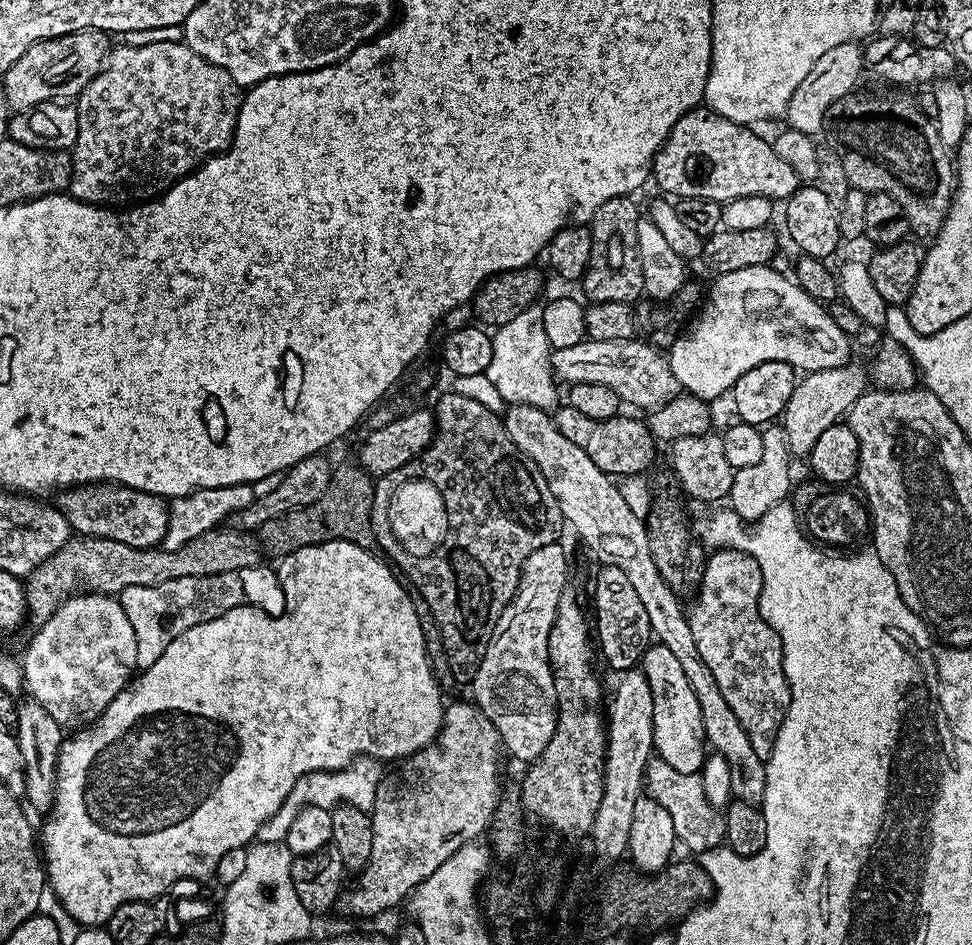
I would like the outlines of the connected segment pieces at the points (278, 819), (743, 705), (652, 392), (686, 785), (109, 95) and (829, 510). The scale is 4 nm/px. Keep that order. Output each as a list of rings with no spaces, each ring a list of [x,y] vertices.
[[[357,758],[346,768],[339,768],[336,772],[311,772],[298,782],[290,790],[290,794],[278,806],[278,810],[266,822],[262,822],[260,829],[256,831],[256,840],[262,843],[278,843],[286,838],[286,830],[290,830],[290,822],[294,814],[305,804],[313,804],[319,808],[329,810],[337,804],[348,804],[357,808],[359,812],[371,813],[374,806],[376,791],[380,785],[382,775],[381,765],[371,758]]]
[[[727,547],[707,557],[700,587],[686,613],[690,631],[702,659],[710,666],[727,705],[749,735],[755,753],[769,757],[778,730],[792,707],[792,688],[784,673],[780,635],[762,618],[762,566],[750,554]]]
[[[585,338],[574,346],[555,349],[552,371],[559,379],[561,376],[568,386],[578,382],[599,382],[602,386],[610,386],[610,390],[617,392],[625,405],[633,404],[643,410],[658,408],[681,391],[680,383],[668,365],[667,355],[655,343],[643,344],[640,338],[622,342],[598,342]]]
[[[653,758],[648,762],[646,788],[651,799],[666,806],[670,816],[674,818],[674,834],[681,845],[689,848],[689,853],[699,854],[711,852],[725,843],[726,822],[724,812],[710,803],[706,798],[706,790],[697,774],[682,774],[670,767],[665,760]]]
[[[179,40],[146,46],[121,43],[109,51],[104,66],[75,101],[78,138],[70,149],[72,177],[68,192],[76,200],[101,206],[132,206],[151,200],[171,184],[189,176],[210,156],[224,151],[236,133],[241,85],[225,70],[206,62]]]
[[[823,482],[811,483],[797,483],[790,496],[796,518],[800,521],[805,533],[821,545],[833,544],[836,547],[833,549],[836,550],[848,550],[853,546],[863,545],[860,543],[863,540],[865,543],[870,536],[870,513],[863,495],[848,486]]]

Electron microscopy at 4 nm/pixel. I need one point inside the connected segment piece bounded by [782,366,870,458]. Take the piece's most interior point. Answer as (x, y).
(820, 400)

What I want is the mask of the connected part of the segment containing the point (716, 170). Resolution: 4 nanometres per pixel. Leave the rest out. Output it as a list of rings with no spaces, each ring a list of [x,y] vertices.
[[[707,106],[691,108],[674,122],[674,130],[656,151],[652,162],[654,184],[672,198],[706,198],[727,202],[747,196],[765,196],[773,202],[786,202],[802,186],[798,174],[778,158],[771,143],[747,124],[730,122]]]

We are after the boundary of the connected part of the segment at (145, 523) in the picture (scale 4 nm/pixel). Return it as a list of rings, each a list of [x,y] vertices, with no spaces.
[[[105,482],[65,488],[56,498],[55,507],[68,519],[69,529],[80,536],[111,538],[135,548],[154,548],[164,543],[169,505],[165,497]]]

